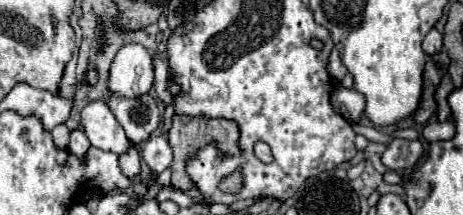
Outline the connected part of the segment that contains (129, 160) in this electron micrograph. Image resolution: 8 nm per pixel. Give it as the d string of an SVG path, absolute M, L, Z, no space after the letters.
M131 147L125 155L119 157L119 167L127 177L135 177L139 173L139 151L137 151L137 147Z

